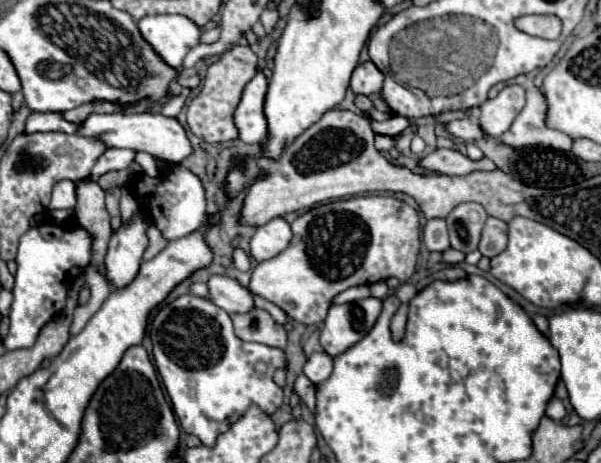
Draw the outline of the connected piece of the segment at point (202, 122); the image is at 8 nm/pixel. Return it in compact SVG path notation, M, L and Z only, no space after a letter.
M232 46L230 50L226 50L218 62L214 62L208 72L206 78L202 82L202 90L198 92L198 96L194 96L188 104L188 126L192 130L194 136L216 144L216 142L228 142L228 140L236 140L238 138L238 128L234 126L234 110L242 98L242 90L244 86L254 78L256 74L256 54L248 48L248 46Z

